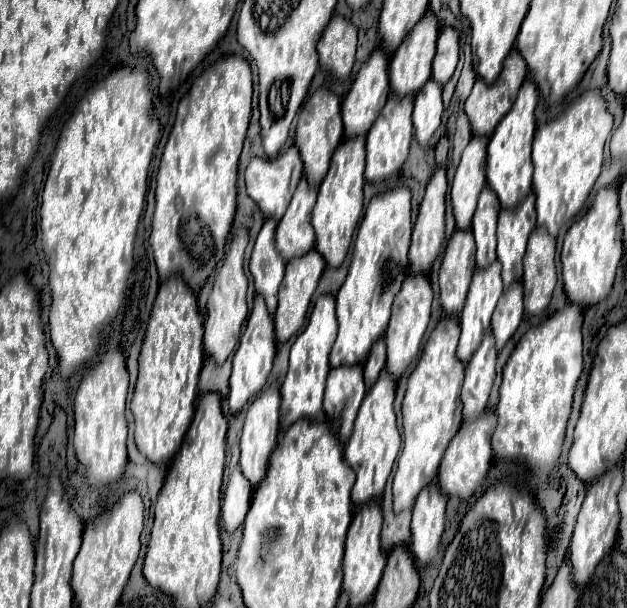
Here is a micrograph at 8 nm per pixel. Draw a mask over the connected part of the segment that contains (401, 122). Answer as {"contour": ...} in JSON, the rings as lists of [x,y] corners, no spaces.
{"contour":[[[396,95],[388,97],[384,111],[380,111],[380,117],[366,135],[366,171],[364,171],[366,181],[384,181],[386,177],[398,173],[400,167],[404,165],[412,139],[412,109],[414,109],[412,95],[408,95],[408,99],[396,99]]]}

